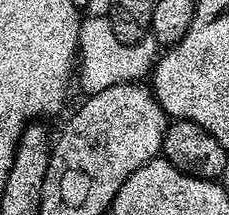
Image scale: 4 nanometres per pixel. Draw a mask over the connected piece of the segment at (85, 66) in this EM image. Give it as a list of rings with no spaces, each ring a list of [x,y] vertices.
[[[106,16],[88,17],[81,22],[78,41],[78,77],[86,94],[98,93],[111,86],[133,83],[146,78],[156,62],[159,46],[150,33],[138,44],[125,44],[116,35]]]

